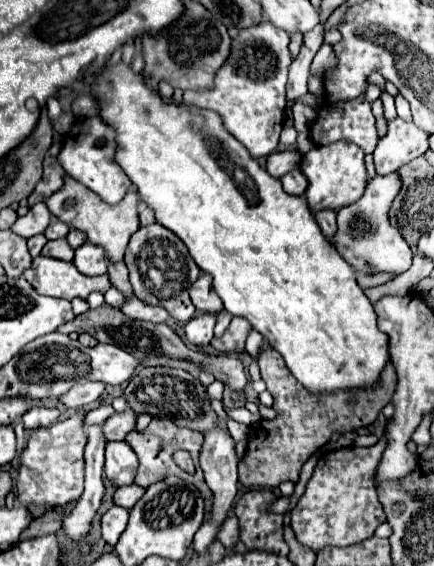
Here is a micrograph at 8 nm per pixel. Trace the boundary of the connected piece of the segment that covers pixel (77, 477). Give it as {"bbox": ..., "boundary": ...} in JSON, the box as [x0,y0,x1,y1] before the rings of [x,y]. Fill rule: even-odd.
{"bbox":[16,412,88,512],"boundary":[[[78,412],[70,416],[68,420],[56,422],[46,428],[38,428],[30,434],[28,446],[20,454],[20,466],[18,466],[18,478],[16,478],[16,494],[22,506],[40,506],[40,508],[52,508],[54,512],[64,510],[72,500],[78,500],[84,490],[84,446],[88,438],[84,432],[84,412]]]}

